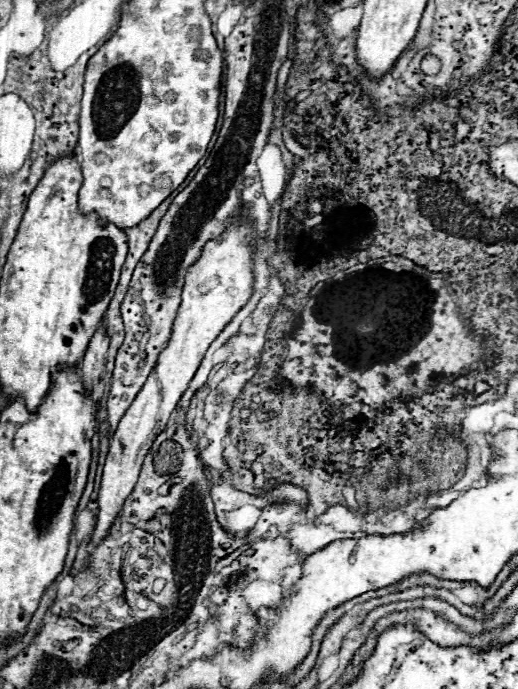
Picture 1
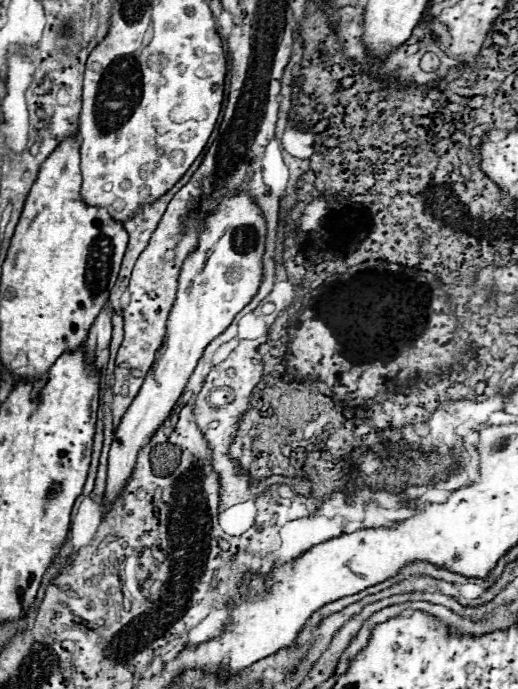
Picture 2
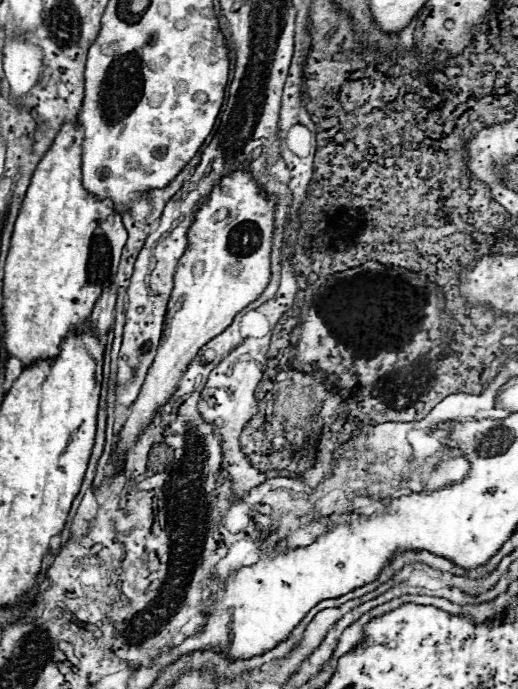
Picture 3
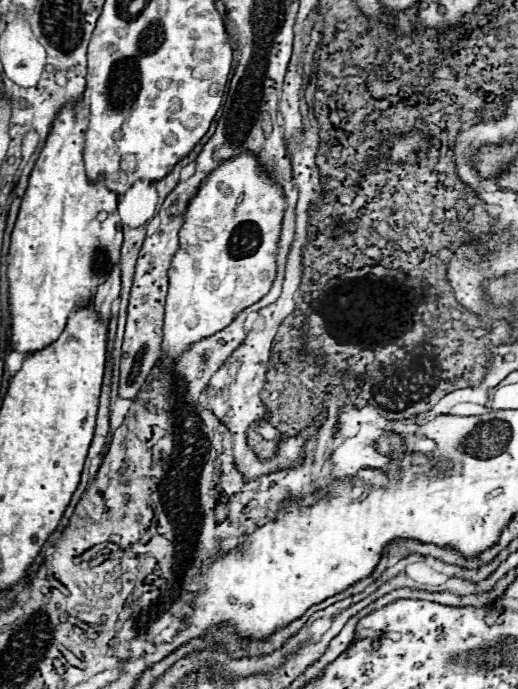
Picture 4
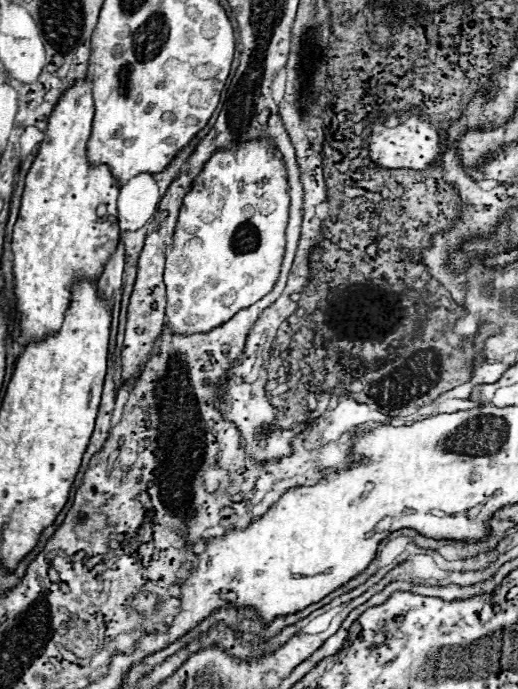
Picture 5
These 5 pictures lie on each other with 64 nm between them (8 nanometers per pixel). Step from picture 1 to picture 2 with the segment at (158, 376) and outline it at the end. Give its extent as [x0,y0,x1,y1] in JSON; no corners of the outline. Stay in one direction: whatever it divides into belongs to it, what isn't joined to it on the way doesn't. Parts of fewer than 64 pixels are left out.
[102,194,266,512]

